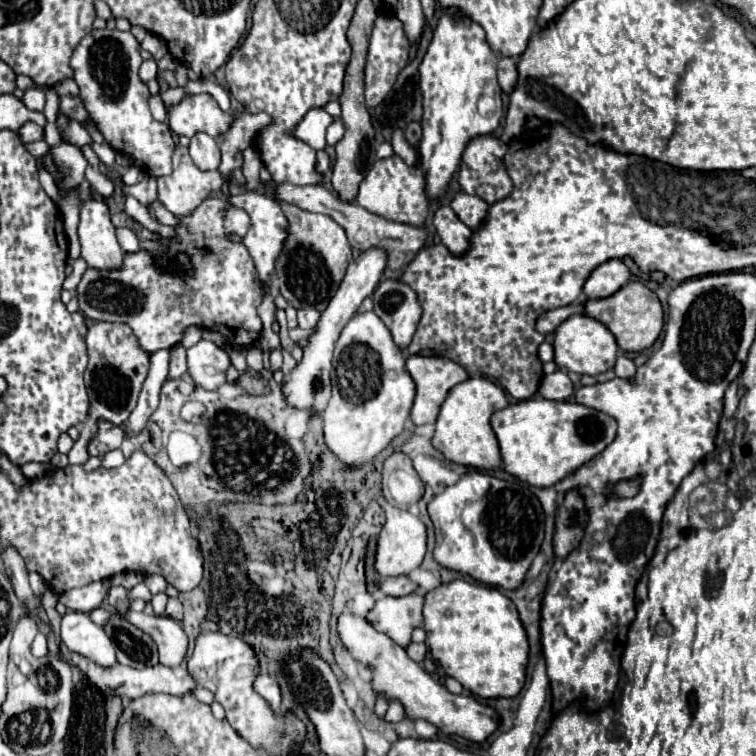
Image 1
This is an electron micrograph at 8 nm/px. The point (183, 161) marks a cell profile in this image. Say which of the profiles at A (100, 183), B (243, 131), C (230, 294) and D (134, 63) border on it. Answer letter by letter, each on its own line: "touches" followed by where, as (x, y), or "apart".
A: apart
B: touches (223, 175)
C: touches (196, 207)
D: touches (172, 164)

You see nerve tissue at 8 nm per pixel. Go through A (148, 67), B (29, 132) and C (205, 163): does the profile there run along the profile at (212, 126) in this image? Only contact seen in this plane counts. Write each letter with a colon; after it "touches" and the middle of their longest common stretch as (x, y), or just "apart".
A: apart
B: apart
C: touches (207, 135)

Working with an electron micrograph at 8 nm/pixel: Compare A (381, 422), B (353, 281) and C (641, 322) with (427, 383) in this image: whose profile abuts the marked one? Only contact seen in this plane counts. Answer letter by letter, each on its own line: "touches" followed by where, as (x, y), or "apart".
A: touches (414, 386)
B: apart
C: apart

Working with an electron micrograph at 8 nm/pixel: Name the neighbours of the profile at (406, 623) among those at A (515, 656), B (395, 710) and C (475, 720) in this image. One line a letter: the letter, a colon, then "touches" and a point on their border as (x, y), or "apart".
A: touches (422, 611)
B: apart
C: touches (384, 633)

